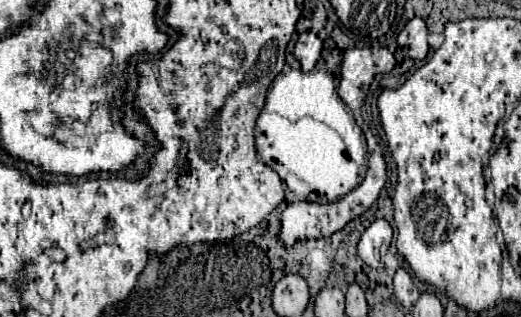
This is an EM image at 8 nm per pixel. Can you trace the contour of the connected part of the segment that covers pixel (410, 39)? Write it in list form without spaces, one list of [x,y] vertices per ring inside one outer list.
[[[420,17],[408,21],[408,25],[398,35],[398,45],[406,57],[412,59],[426,59],[428,55],[428,29]]]

